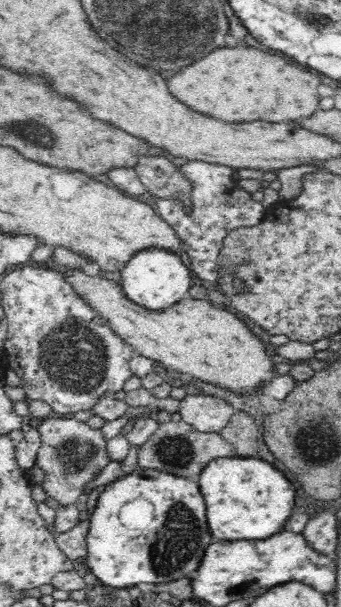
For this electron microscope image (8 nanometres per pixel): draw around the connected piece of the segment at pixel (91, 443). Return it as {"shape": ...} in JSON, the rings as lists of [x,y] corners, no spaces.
{"shape":[[[55,416],[43,420],[38,426],[42,437],[41,447],[35,462],[44,472],[42,488],[48,496],[61,505],[69,505],[83,494],[86,484],[94,480],[109,464],[106,455],[106,438],[100,430],[92,430],[84,421],[70,416]]]}

